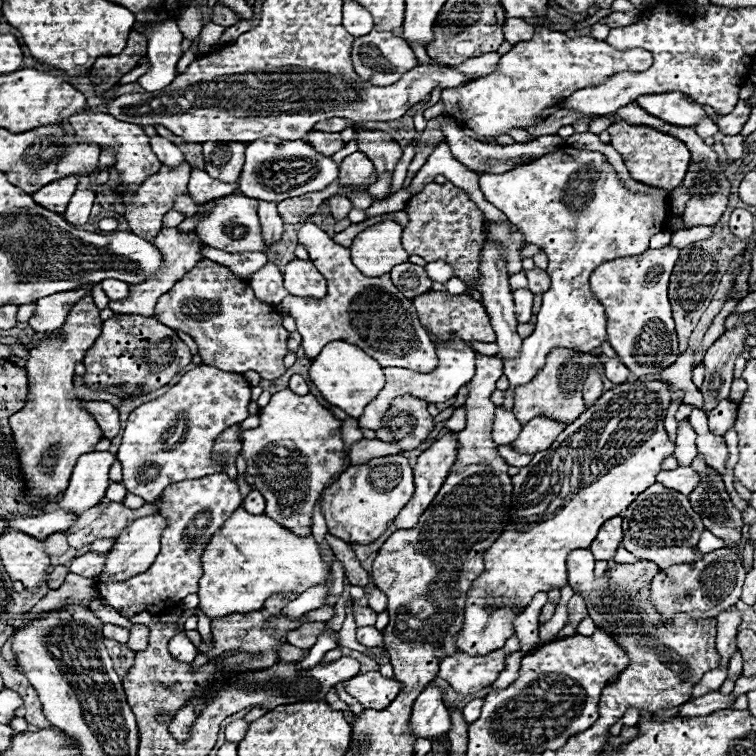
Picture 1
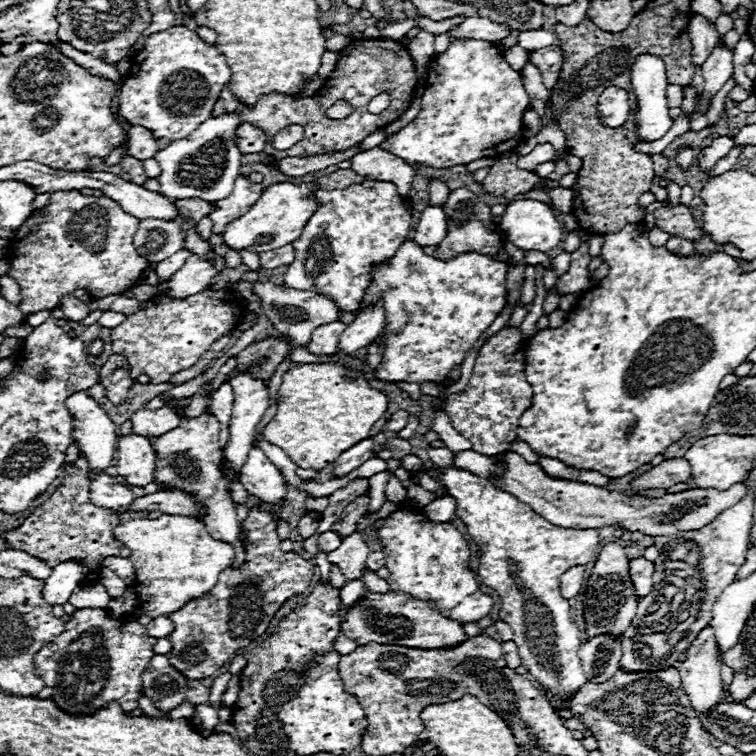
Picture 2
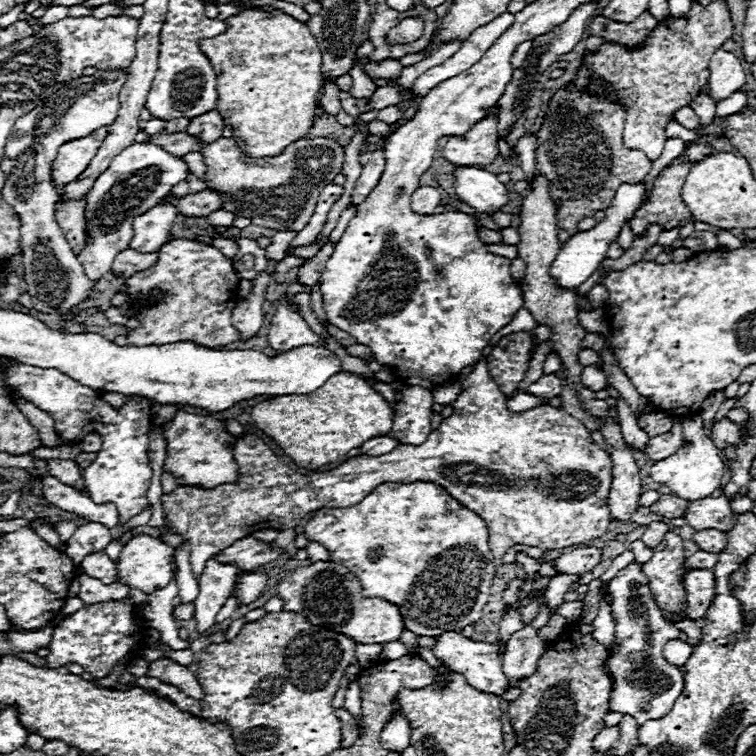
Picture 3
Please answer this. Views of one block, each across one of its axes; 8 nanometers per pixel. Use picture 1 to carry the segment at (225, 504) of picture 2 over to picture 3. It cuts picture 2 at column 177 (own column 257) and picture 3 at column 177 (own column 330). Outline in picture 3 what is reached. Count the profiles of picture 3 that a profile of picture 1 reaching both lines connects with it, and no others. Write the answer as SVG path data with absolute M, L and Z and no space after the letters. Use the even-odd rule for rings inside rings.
M178 412L172 422L162 426L166 442L164 470L172 472L178 484L192 484L202 488L214 488L218 484L232 484L238 480L238 466L232 458L234 436L224 430L224 422L210 416L196 416Z

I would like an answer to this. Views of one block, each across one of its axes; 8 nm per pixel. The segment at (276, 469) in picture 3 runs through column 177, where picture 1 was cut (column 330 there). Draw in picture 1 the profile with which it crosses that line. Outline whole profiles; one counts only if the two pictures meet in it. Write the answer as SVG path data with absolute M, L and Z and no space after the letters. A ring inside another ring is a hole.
M402 454L372 458L362 466L348 466L338 482L334 482L322 500L322 514L328 522L328 532L349 544L374 542L408 504L414 494L414 474ZM394 486L394 488L390 488ZM384 490L384 492L376 492Z

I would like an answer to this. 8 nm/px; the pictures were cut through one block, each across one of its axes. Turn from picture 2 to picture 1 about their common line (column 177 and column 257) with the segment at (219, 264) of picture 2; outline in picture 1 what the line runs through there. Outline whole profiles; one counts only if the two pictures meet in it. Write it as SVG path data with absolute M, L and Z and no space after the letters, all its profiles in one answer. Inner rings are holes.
M266 264L262 270L258 270L250 280L252 290L256 292L256 298L266 304L280 304L282 298L288 296L288 290L282 284L282 274L274 264Z

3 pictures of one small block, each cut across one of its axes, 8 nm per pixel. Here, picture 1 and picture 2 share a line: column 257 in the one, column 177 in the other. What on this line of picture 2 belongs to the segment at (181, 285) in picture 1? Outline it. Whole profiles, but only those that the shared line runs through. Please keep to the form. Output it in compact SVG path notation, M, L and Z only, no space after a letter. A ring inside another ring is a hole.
M206 288L184 300L156 296L110 330L110 344L114 354L126 356L130 364L130 376L134 380L140 374L148 374L152 384L162 384L168 382L172 374L194 366L204 356L204 352L210 350L210 344L236 328L240 316L242 310L230 290Z

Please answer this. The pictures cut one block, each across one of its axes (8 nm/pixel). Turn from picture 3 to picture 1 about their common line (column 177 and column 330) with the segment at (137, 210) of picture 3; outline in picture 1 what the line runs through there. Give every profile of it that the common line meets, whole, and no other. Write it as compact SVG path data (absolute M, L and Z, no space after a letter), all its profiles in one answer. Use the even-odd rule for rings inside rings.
M260 138L246 148L246 164L240 176L240 192L248 198L282 202L286 198L320 192L338 178L338 166L330 156L322 156L304 140ZM324 184L324 186L322 186Z

